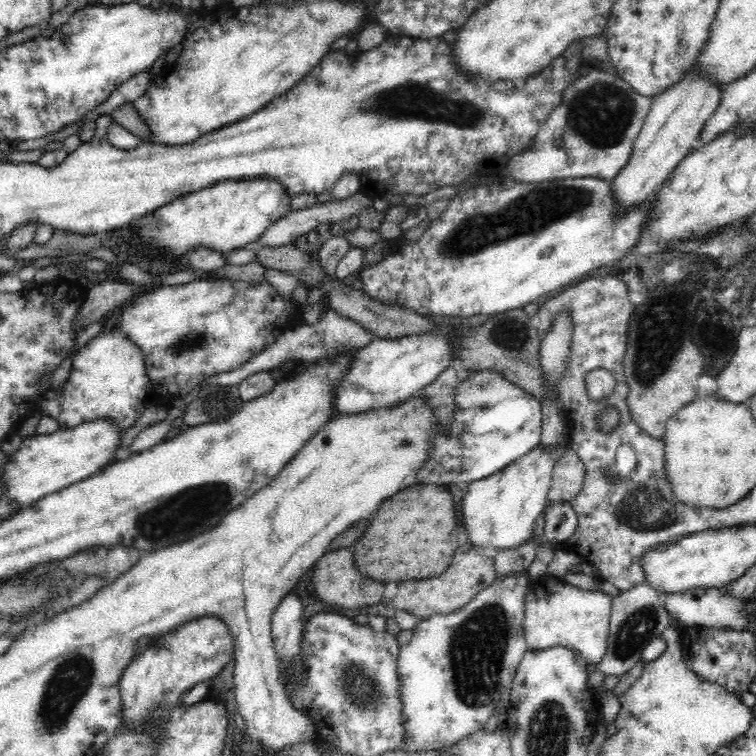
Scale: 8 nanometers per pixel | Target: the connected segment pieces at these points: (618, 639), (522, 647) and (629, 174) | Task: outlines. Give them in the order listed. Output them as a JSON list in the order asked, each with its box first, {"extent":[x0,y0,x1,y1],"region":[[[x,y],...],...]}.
[{"extent":[597,584,671,677],"region":[[[640,584],[611,599],[607,652],[597,665],[598,670],[604,675],[621,677],[632,666],[644,660],[646,646],[653,638],[661,636],[665,628],[670,625],[671,616],[664,607],[663,597],[648,584]]]},{"extent":[397,572,531,750],"region":[[[527,572],[498,578],[471,600],[468,606],[453,613],[430,615],[430,618],[419,620],[412,630],[401,630],[397,634],[400,644],[397,677],[401,692],[401,722],[405,728],[405,743],[401,750],[437,750],[462,741],[462,738],[486,727],[502,694],[510,692],[520,662],[530,650],[523,618],[525,598],[530,592],[531,582]]]},{"extent":[611,74,722,210],"region":[[[687,74],[681,81],[677,81],[676,85],[666,89],[666,93],[659,93],[657,97],[652,98],[650,111],[634,141],[631,157],[618,176],[611,181],[611,192],[613,192],[621,210],[645,202],[646,198],[655,194],[660,185],[674,172],[679,162],[694,149],[692,148],[693,142],[698,139],[706,121],[718,109],[721,97],[722,90],[716,83],[712,83],[712,81],[708,81],[708,79],[697,74]]]}]

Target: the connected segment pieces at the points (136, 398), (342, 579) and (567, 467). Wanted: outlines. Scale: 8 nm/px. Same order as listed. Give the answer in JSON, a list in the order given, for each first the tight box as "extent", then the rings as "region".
[{"extent":[40,330,153,431],"region":[[[122,330],[102,331],[82,348],[79,348],[72,359],[72,372],[70,372],[64,388],[59,393],[45,390],[44,400],[40,400],[40,410],[44,414],[56,418],[60,422],[60,428],[74,428],[74,426],[98,418],[111,418],[121,430],[125,431],[142,416],[146,407],[151,405],[153,384],[147,377],[145,356],[137,345],[129,341]]]},{"extent":[313,550,384,608],"region":[[[342,550],[340,554],[336,551],[326,552],[314,564],[313,582],[316,584],[316,592],[320,594],[318,598],[326,604],[340,604],[342,608],[354,608],[354,606],[370,606],[370,604],[378,604],[384,596],[384,584],[382,582],[374,582],[368,578],[358,576],[356,570],[352,570],[352,558],[350,552]]]},{"extent":[547,448,585,503],"region":[[[570,448],[563,452],[555,464],[551,487],[547,494],[548,502],[567,503],[574,498],[584,486],[585,466],[580,457]]]}]

